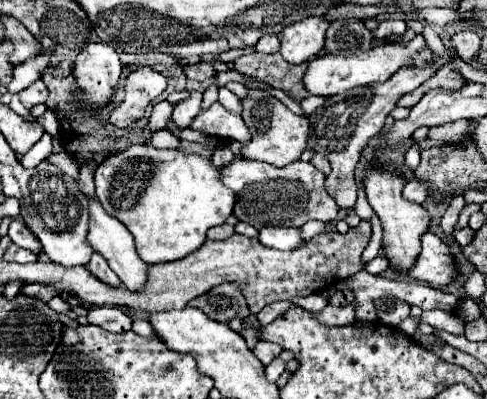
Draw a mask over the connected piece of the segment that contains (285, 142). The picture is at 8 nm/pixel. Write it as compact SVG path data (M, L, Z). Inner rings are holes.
M248 87L248 95L242 99L242 119L250 129L252 141L242 145L242 157L252 161L264 161L274 167L284 167L298 161L308 141L308 117L292 113L280 99L272 97L268 89Z

